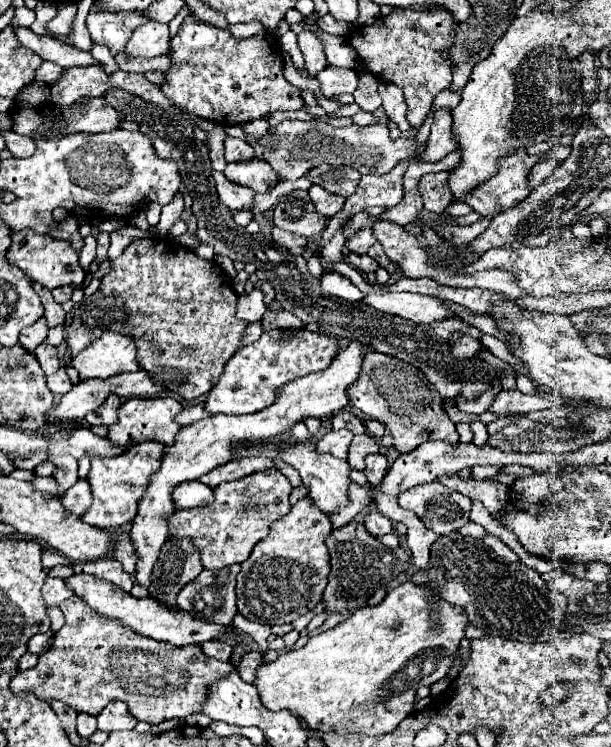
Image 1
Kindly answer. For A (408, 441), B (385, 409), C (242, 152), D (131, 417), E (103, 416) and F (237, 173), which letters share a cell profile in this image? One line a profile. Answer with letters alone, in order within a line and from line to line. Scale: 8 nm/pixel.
A B
C
D
E
F

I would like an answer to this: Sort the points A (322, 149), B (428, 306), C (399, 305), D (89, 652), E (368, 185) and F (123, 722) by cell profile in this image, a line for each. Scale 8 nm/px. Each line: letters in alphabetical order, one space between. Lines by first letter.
A
B C
D
E
F

